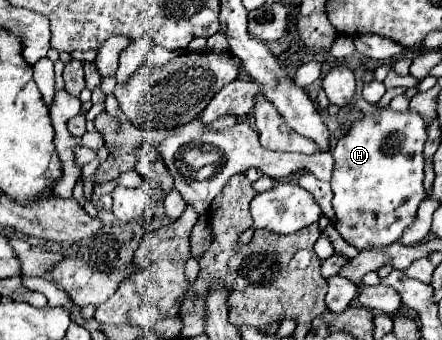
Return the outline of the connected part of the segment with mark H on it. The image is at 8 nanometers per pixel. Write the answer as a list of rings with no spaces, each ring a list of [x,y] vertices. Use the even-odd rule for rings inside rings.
[[[390,107],[380,109],[380,113],[366,115],[356,121],[350,131],[338,141],[332,155],[336,159],[332,173],[332,191],[334,191],[334,211],[338,217],[338,233],[356,249],[372,249],[396,243],[404,229],[416,219],[416,211],[424,195],[424,149],[426,125],[418,113],[404,111],[394,113]]]

